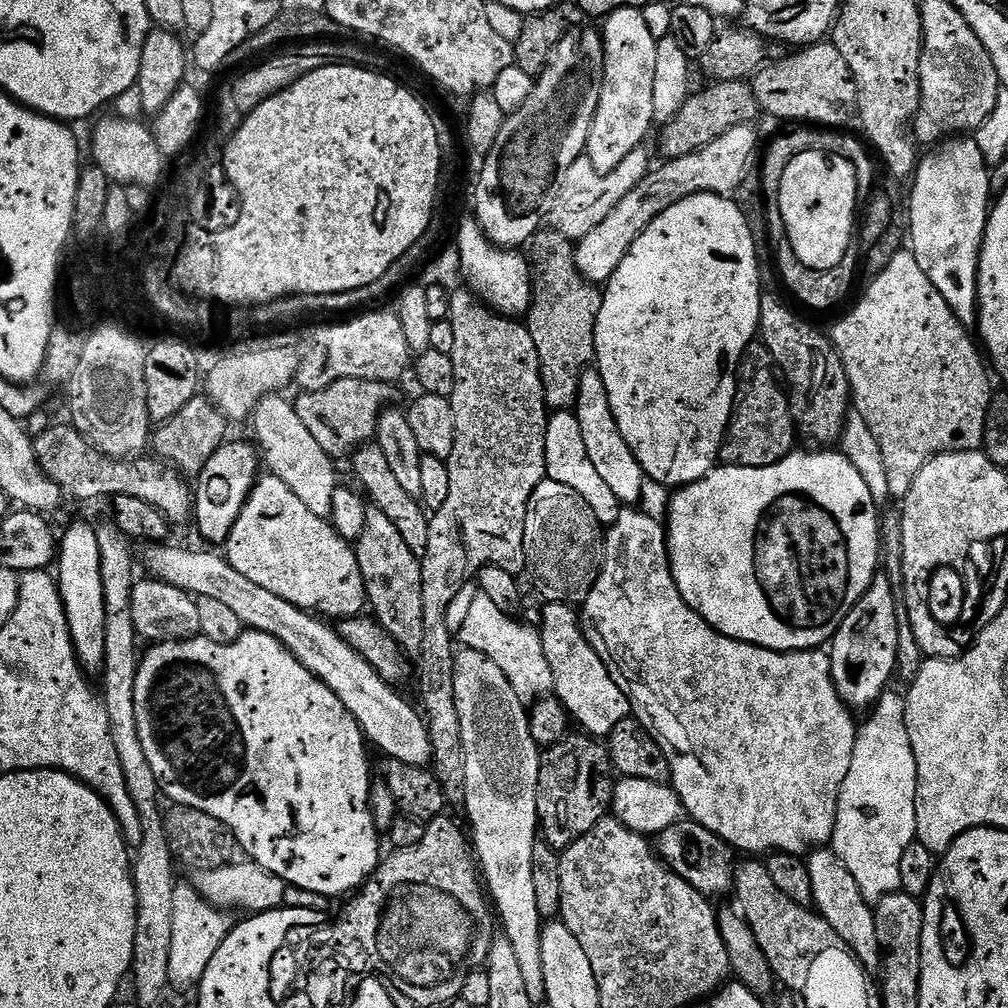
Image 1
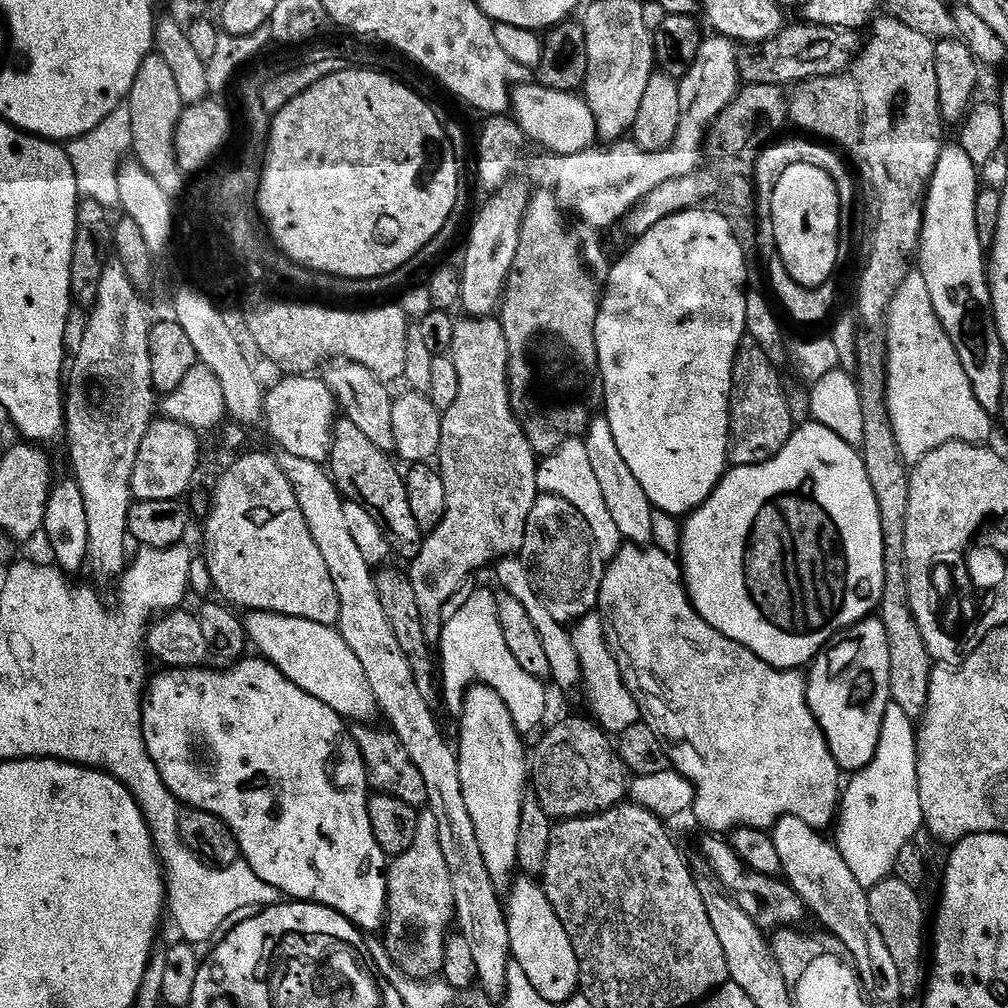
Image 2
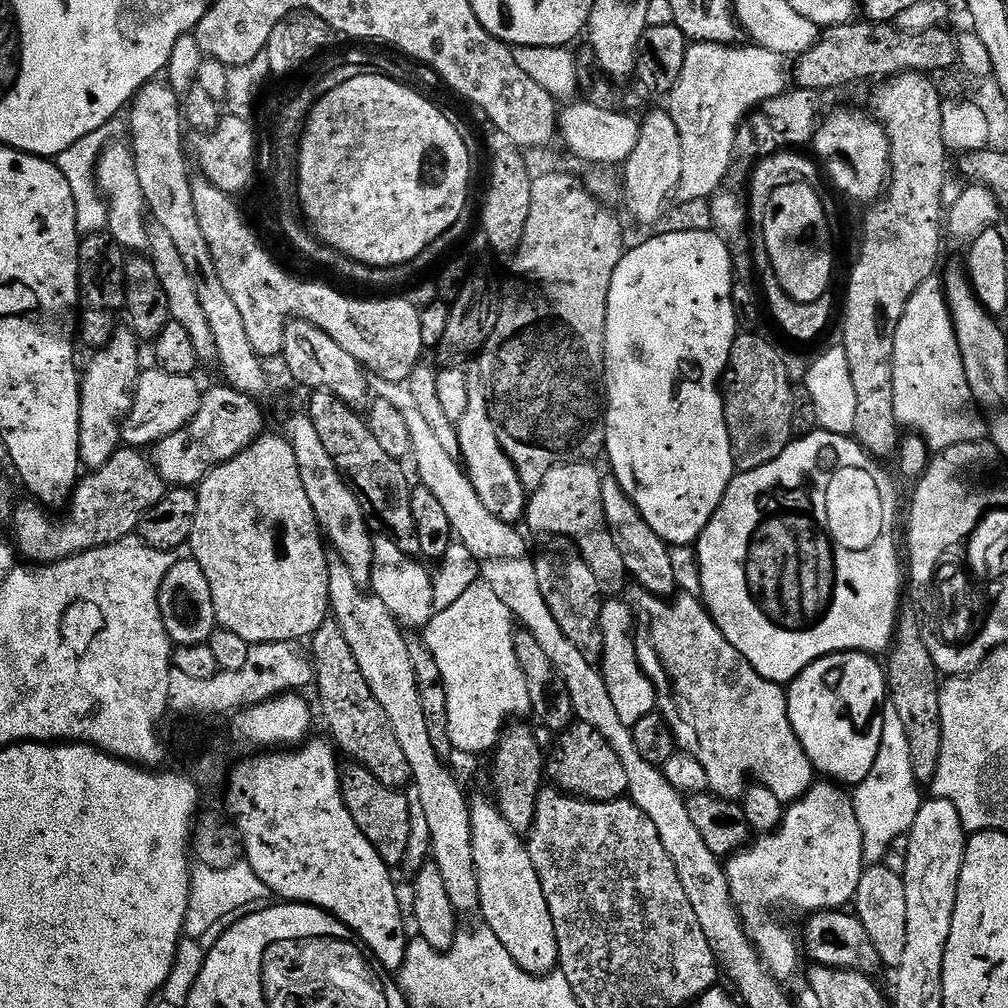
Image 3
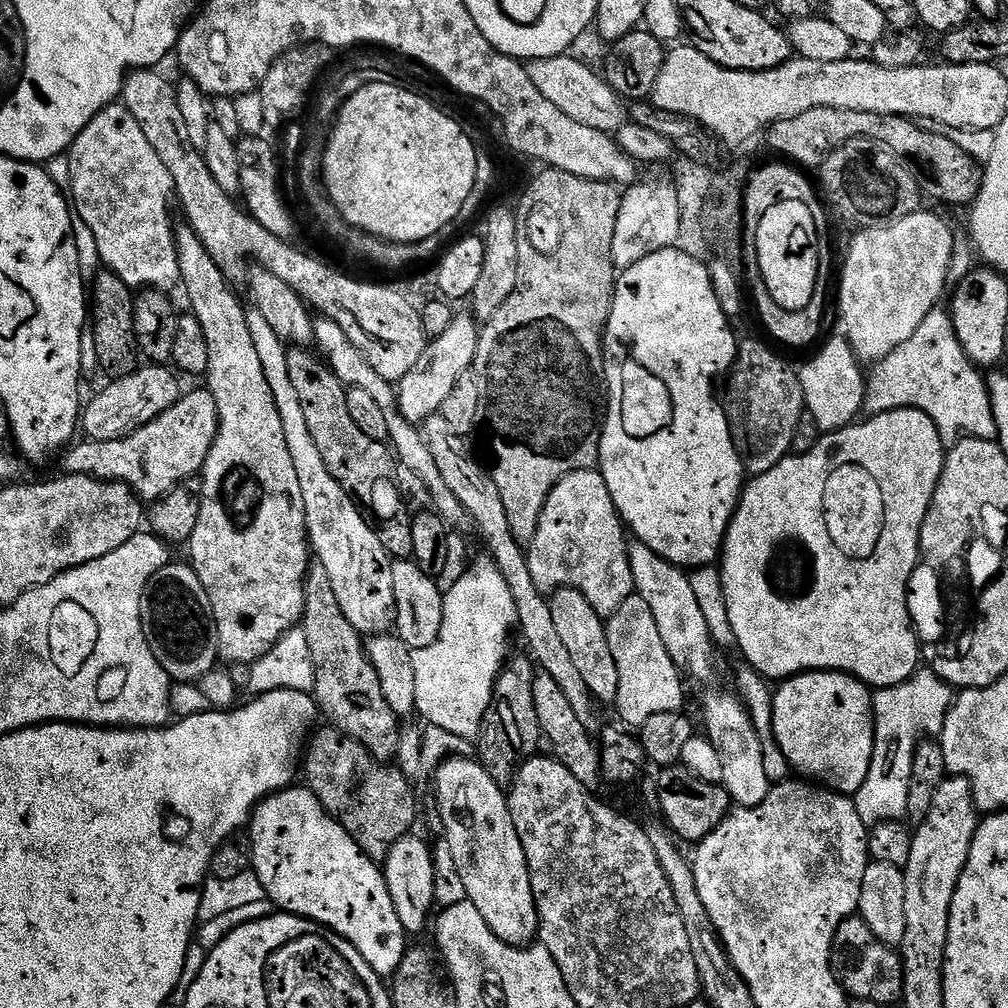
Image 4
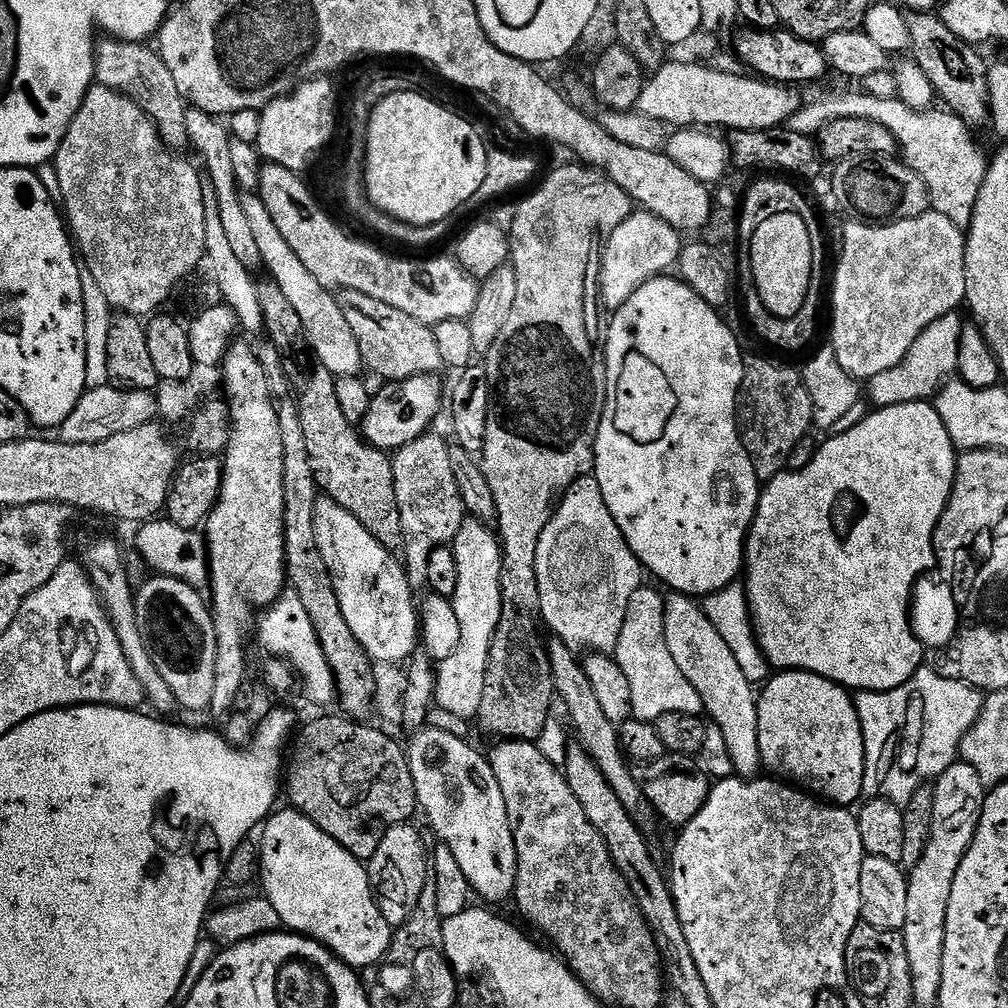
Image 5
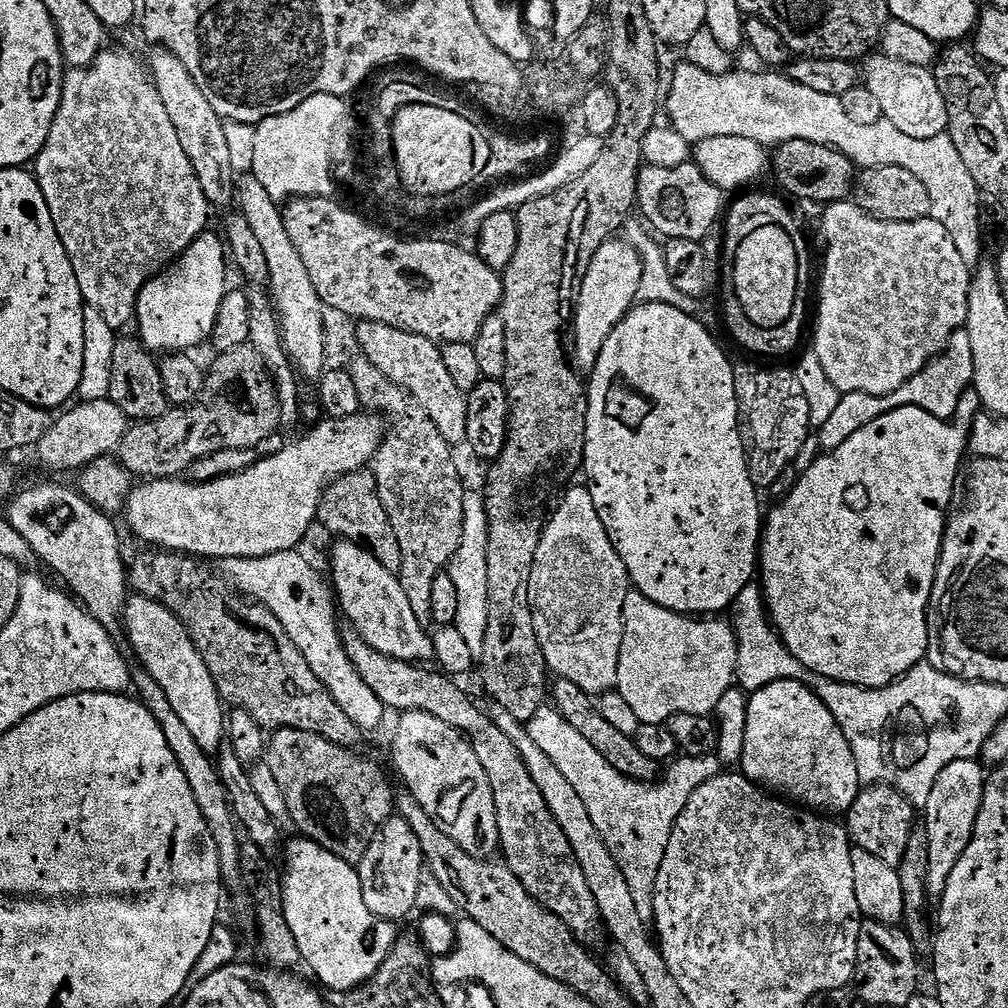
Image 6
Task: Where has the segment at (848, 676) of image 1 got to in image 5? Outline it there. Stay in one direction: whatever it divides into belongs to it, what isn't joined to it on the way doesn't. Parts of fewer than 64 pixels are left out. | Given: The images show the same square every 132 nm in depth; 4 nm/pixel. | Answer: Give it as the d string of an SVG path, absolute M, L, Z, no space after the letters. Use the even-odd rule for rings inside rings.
M780 670L759 689L756 705L760 762L767 771L768 768L772 771L769 773L788 782L801 780L796 782L808 784L804 786L811 795L837 806L852 806L852 803L855 805L864 796L866 746L856 713L856 701L850 695L849 689L813 672Z

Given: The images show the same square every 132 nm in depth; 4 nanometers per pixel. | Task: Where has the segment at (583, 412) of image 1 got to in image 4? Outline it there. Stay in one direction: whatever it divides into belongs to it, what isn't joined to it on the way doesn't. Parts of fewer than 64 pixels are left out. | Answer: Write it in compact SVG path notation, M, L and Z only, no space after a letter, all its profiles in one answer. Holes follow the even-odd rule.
M633 539L629 543L628 557L635 595L650 606L650 614L654 614L654 622L658 625L658 634L662 634L662 642L666 642L666 650L676 667L685 677L693 676L700 684L714 683L720 676L720 668L716 665L718 645L712 641L710 626L706 626L706 617L702 615L694 589L690 587L689 573L654 554L654 550L641 540Z

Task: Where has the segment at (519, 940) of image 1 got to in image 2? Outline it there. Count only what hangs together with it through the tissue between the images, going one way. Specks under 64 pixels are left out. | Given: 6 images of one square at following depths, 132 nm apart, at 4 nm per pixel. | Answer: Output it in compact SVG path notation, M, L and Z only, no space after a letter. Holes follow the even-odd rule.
M474 684L468 689L464 696L464 710L459 713L460 720L460 744L458 743L458 755L460 757L460 777L462 778L462 794L466 797L466 810L470 810L470 819L474 822L474 834L478 834L478 846L482 846L482 858L486 858L486 870L490 870L490 878L494 882L494 886L498 890L504 890L513 883L514 877L518 872L516 859L518 858L518 822L522 820L522 802L530 788L530 756L524 752L525 737L514 726L514 718L510 714L510 710L506 706L506 702L502 702L502 698L492 688L487 688L485 684Z

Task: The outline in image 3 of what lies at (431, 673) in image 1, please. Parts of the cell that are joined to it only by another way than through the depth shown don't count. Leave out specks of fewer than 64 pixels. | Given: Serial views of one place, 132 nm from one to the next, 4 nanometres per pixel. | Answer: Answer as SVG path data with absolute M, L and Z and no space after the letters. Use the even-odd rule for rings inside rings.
M479 378L470 379L470 402L466 402L466 414L462 414L456 424L460 443L459 459L478 498L482 498L482 503L486 505L486 510L490 510L490 514L502 518L508 524L516 524L525 519L529 493L522 486L518 470L510 462L506 450L502 450L498 442L488 402L488 389L484 387L484 381Z

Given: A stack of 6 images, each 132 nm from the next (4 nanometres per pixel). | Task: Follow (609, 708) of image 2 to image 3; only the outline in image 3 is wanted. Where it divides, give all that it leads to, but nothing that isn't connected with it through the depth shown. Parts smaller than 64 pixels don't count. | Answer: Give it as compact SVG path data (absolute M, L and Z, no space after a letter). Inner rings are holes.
M608 598L600 606L600 625L604 639L604 657L599 662L599 669L604 674L606 690L614 698L614 707L618 709L618 718L629 726L637 724L646 714L657 711L656 688L652 679L645 674L638 662L636 653L636 619L627 599Z

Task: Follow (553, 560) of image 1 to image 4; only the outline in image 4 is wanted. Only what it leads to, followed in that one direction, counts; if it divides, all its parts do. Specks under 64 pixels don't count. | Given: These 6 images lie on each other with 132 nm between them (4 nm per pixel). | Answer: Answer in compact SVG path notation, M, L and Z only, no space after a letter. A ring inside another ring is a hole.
M573 588L556 589L551 593L548 605L550 615L554 618L554 627L566 645L570 662L574 662L579 676L585 680L586 690L590 690L593 700L601 705L615 705L618 698L618 665L614 663L610 642L606 642L605 617L598 615L594 606L590 606L590 602L586 602L586 598Z

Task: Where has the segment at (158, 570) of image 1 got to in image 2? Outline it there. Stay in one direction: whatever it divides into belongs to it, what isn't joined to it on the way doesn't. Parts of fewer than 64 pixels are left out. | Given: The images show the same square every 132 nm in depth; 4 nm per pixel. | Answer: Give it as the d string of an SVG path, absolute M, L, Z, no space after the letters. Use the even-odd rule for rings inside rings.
M249 611L243 617L245 634L251 647L256 647L261 657L275 666L294 686L306 690L318 702L326 702L330 710L343 716L345 721L362 720L377 712L374 690L370 690L370 678L362 670L362 662L346 646L335 627L327 628L306 618L283 616L277 612Z

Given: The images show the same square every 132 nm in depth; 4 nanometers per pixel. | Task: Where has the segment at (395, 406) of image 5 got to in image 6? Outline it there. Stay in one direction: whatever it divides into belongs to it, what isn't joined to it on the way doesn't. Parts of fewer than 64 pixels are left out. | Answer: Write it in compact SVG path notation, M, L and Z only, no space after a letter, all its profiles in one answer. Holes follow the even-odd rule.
M362 410L350 418L321 419L319 422L313 423L309 428L312 429L297 444L288 444L285 448L278 449L273 456L266 457L265 460L264 457L257 459L256 463L251 464L244 472L233 472L231 476L220 476L216 480L205 480L203 482L193 482L188 478L148 478L143 482L137 483L132 491L129 492L126 505L126 517L128 516L128 524L132 527L133 534L138 539L145 540L148 543L145 545L155 546L160 550L187 554L193 558L209 558L212 560L221 560L230 556L234 558L262 558L266 554L278 554L282 550L299 549L301 547L300 543L304 540L304 535L311 530L312 524L314 528L317 523L320 515L320 500L328 489L328 485L333 484L334 481L346 474L367 469L371 465L378 446L382 446L384 441L386 420L383 415Z

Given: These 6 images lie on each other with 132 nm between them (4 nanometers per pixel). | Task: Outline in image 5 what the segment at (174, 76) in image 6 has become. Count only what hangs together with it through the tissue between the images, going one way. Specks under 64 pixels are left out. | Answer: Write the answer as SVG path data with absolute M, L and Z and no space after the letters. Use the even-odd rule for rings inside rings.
M189 107L186 114L188 143L193 149L196 147L200 151L201 158L204 159L203 171L206 173L207 183L214 186L214 194L218 198L218 214L222 217L222 226L230 241L230 247L234 250L234 255L238 258L238 262L242 262L242 266L246 266L249 270L256 270L262 265L262 253L258 251L252 228L248 224L246 213L242 210L242 189L235 180L230 155L232 138L229 129L225 125L223 128L220 124L223 123L217 117L203 112L201 108Z

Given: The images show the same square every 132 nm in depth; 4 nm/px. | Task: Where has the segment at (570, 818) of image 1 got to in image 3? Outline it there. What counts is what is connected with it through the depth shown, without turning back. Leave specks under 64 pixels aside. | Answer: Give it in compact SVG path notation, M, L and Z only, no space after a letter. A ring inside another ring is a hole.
M573 722L566 731L555 737L556 745L546 756L546 776L555 787L569 796L579 796L582 800L619 800L628 791L626 770L618 754L610 747L610 742L594 730L594 726Z

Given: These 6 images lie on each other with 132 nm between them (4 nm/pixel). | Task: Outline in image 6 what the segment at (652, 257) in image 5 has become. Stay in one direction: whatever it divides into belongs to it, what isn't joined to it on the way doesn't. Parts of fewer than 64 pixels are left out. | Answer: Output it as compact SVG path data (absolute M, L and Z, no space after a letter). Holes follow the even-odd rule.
M609 238L592 255L578 284L574 301L574 360L584 370L596 367L602 346L606 346L606 338L610 338L614 326L622 322L625 314L632 311L640 296L644 264L640 261L640 253L631 243L627 239L620 239Z

